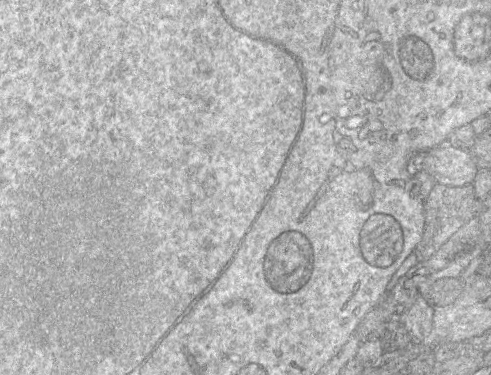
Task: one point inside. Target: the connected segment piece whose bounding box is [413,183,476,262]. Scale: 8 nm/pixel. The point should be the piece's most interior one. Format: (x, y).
(447, 208)

